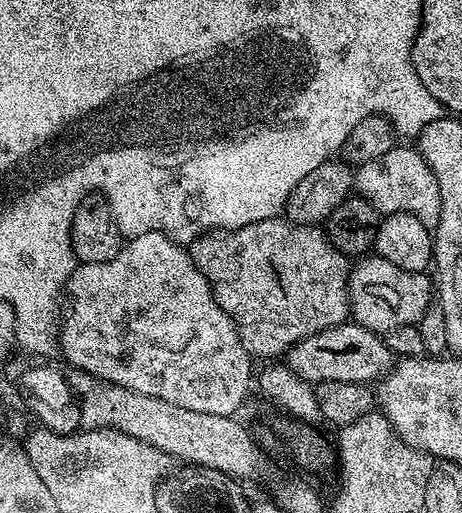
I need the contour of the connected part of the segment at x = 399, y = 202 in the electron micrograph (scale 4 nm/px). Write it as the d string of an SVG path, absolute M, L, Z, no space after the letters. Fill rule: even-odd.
M395 145L388 153L376 157L376 161L357 164L354 171L354 191L369 201L383 216L408 213L431 229L440 221L440 186L424 156L413 146Z

